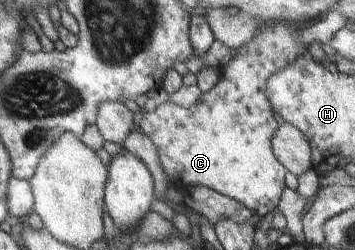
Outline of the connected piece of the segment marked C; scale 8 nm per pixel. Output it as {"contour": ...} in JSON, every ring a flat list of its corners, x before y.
{"contour":[[258,22,253,39,250,39,247,45,244,45,236,50,236,54,228,61,226,65,221,67,221,81,217,82,217,85,213,87,211,91,202,93,201,97,198,99,198,102,193,105,191,109,185,109,185,107,181,107,181,105,175,104,174,102,166,101,160,104,154,111,145,113,140,122,140,127,157,146,165,171,169,179,174,180,174,184,178,189,181,190,183,188,199,184,210,187,223,195,236,199,239,203,244,203,259,218,267,215,267,213,271,213,271,211,275,209,280,195,282,194,283,188,285,187,285,184,283,184,283,176,286,171,272,151,271,139,278,125,273,118,273,107,270,106,270,101,266,98,266,82,272,74,276,71,283,70,285,66,289,66,307,49,307,45,303,44,297,38,298,34,300,34,300,31,296,30,289,22]]}

